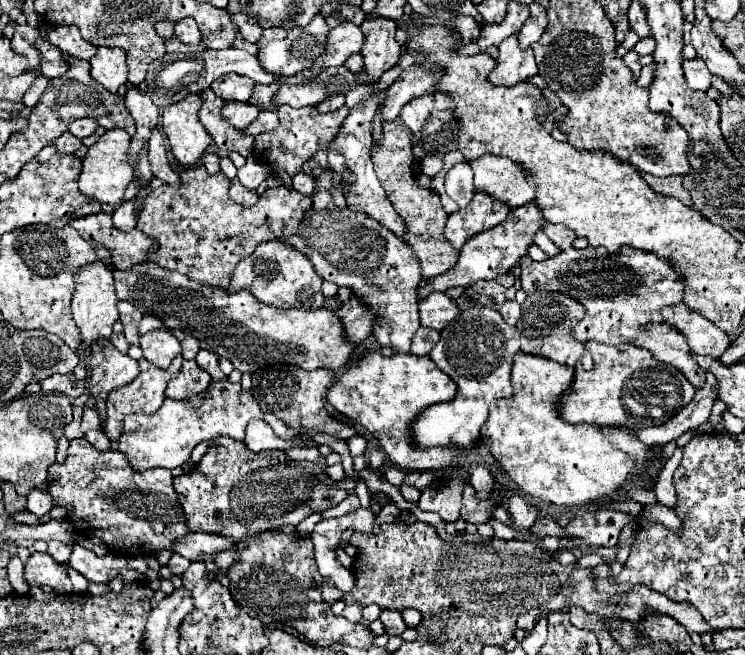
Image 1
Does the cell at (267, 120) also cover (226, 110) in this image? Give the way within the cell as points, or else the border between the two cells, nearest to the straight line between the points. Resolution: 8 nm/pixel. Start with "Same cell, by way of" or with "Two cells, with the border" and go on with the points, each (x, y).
Two cells, with the border (242, 130), (245, 130), (248, 126), (250, 126), (250, 124), (259, 116), (260, 111)

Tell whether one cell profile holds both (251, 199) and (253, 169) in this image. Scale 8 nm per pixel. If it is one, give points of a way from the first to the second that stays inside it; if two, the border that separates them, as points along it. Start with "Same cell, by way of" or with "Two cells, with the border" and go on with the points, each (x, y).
Two cells, with the border (236, 178), (239, 179), (239, 181), (247, 189), (256, 190)

